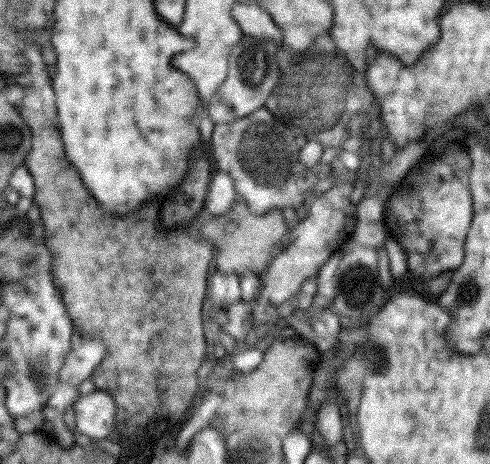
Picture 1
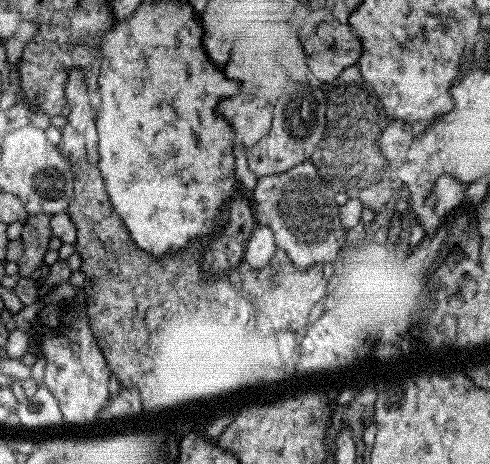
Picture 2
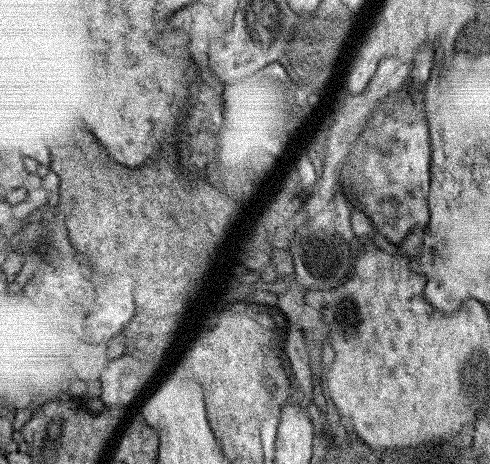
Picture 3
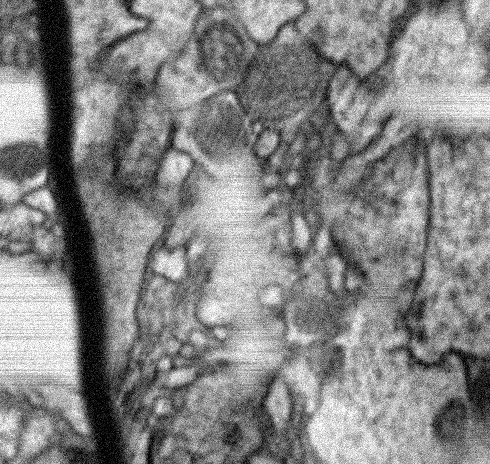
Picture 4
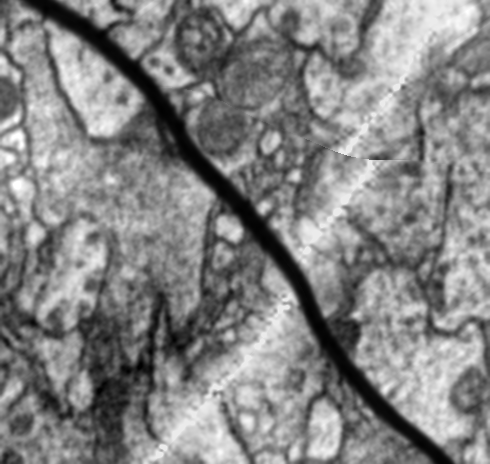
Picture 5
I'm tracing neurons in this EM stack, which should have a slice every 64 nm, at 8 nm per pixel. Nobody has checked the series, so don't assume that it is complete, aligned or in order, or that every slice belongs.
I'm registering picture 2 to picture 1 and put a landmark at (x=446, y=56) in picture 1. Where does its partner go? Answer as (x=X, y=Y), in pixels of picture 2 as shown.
(x=459, y=127)

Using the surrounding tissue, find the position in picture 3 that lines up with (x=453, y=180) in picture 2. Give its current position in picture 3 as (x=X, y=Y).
(x=393, y=65)

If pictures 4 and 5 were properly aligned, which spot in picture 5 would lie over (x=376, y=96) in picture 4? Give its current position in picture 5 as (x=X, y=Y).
(x=352, y=81)

